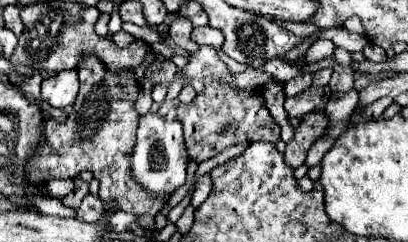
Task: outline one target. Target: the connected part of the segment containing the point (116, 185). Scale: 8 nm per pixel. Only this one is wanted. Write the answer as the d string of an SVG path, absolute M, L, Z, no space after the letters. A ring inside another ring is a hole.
M87 55L81 59L77 73L81 89L73 103L73 111L69 113L67 123L55 123L53 119L45 121L47 139L35 153L41 159L41 167L31 167L29 159L29 181L45 183L53 177L77 177L81 171L89 169L101 183L101 193L111 193L101 195L105 207L111 207L113 211L127 211L137 217L155 217L165 201L155 201L151 195L145 195L145 191L129 175L129 157L135 147L135 131L139 123L139 113L135 111L135 101L139 93L137 77L133 75L133 71L109 73L101 61Z

